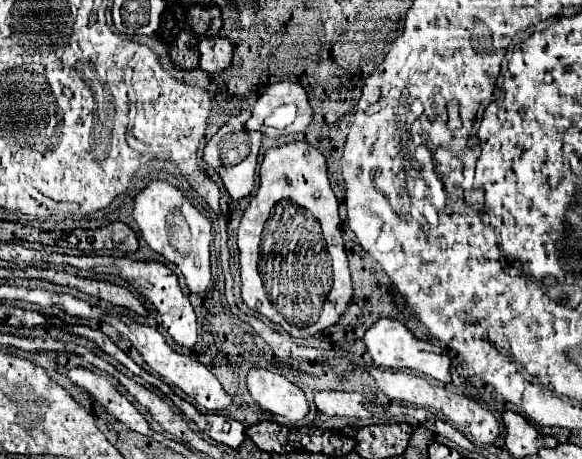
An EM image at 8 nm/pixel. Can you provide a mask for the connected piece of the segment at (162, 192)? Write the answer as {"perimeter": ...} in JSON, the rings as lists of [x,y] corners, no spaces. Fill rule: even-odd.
{"perimeter":[[[165,179],[151,181],[133,197],[133,219],[137,221],[145,243],[153,251],[161,253],[167,263],[173,263],[181,269],[189,291],[203,293],[211,281],[211,271],[199,271],[199,253],[209,255],[211,221],[189,203],[183,191]]]}

